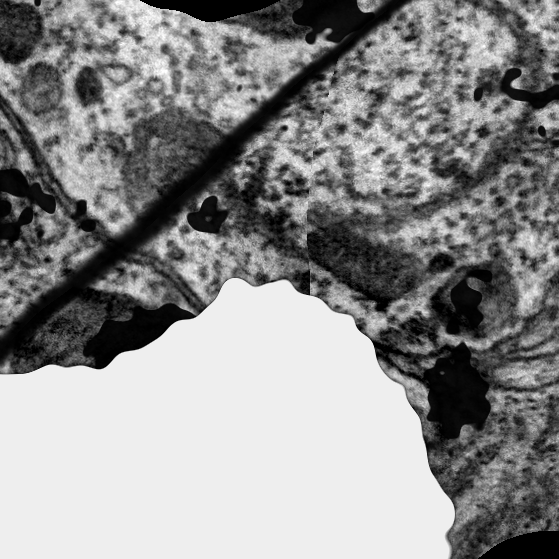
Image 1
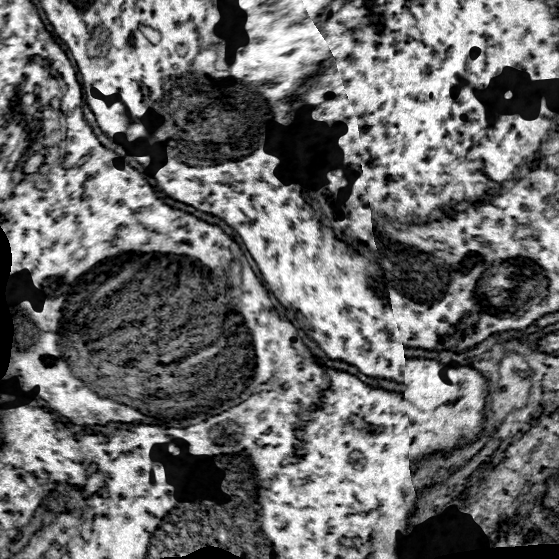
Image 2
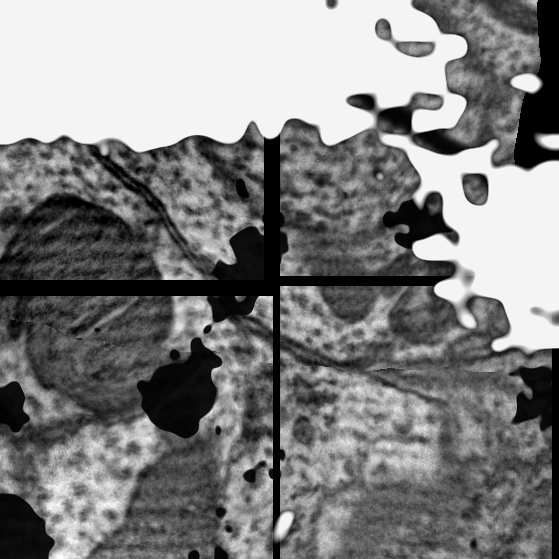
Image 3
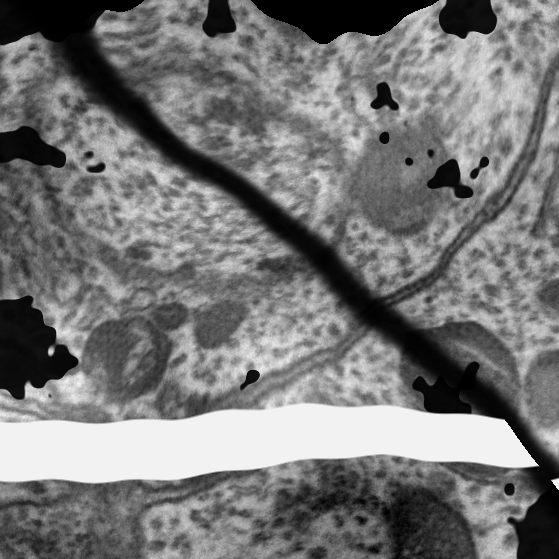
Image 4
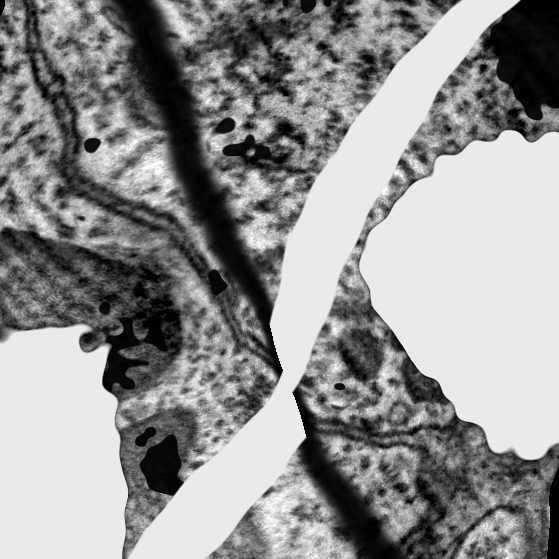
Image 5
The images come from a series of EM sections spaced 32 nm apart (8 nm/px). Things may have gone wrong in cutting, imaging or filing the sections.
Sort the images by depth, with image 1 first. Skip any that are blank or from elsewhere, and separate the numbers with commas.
1, 2, 3, 4, 5

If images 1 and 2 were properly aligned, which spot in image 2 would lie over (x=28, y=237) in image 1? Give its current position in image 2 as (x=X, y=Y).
(x=54, y=163)

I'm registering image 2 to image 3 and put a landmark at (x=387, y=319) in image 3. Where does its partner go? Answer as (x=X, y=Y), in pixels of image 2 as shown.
(x=467, y=301)

